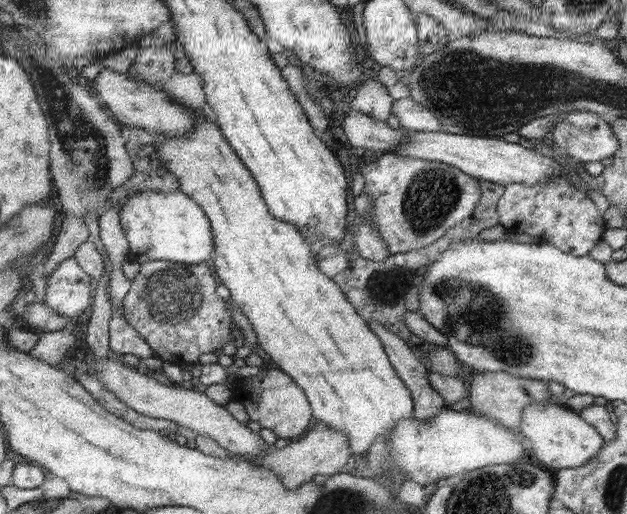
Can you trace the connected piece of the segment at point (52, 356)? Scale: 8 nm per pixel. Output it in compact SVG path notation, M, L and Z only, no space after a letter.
M43 332L37 340L36 346L27 351L30 356L45 362L47 365L55 366L61 363L65 351L71 347L75 338L70 332Z

